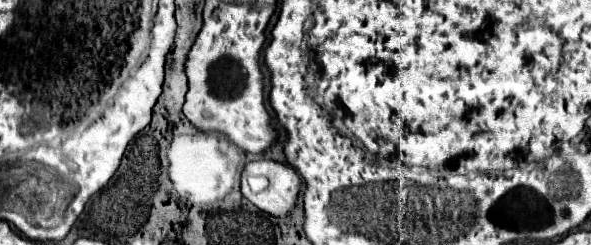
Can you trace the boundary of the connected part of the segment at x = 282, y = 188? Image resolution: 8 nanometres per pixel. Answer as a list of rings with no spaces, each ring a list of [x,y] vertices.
[[[249,161],[241,171],[241,193],[269,215],[287,215],[301,187],[299,175],[277,161]]]

